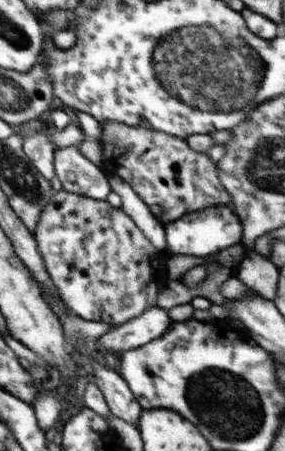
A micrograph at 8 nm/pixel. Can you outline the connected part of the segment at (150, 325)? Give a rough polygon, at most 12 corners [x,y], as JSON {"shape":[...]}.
{"shape":[[155,305],[112,326],[99,342],[133,350],[165,335],[171,322]]}

